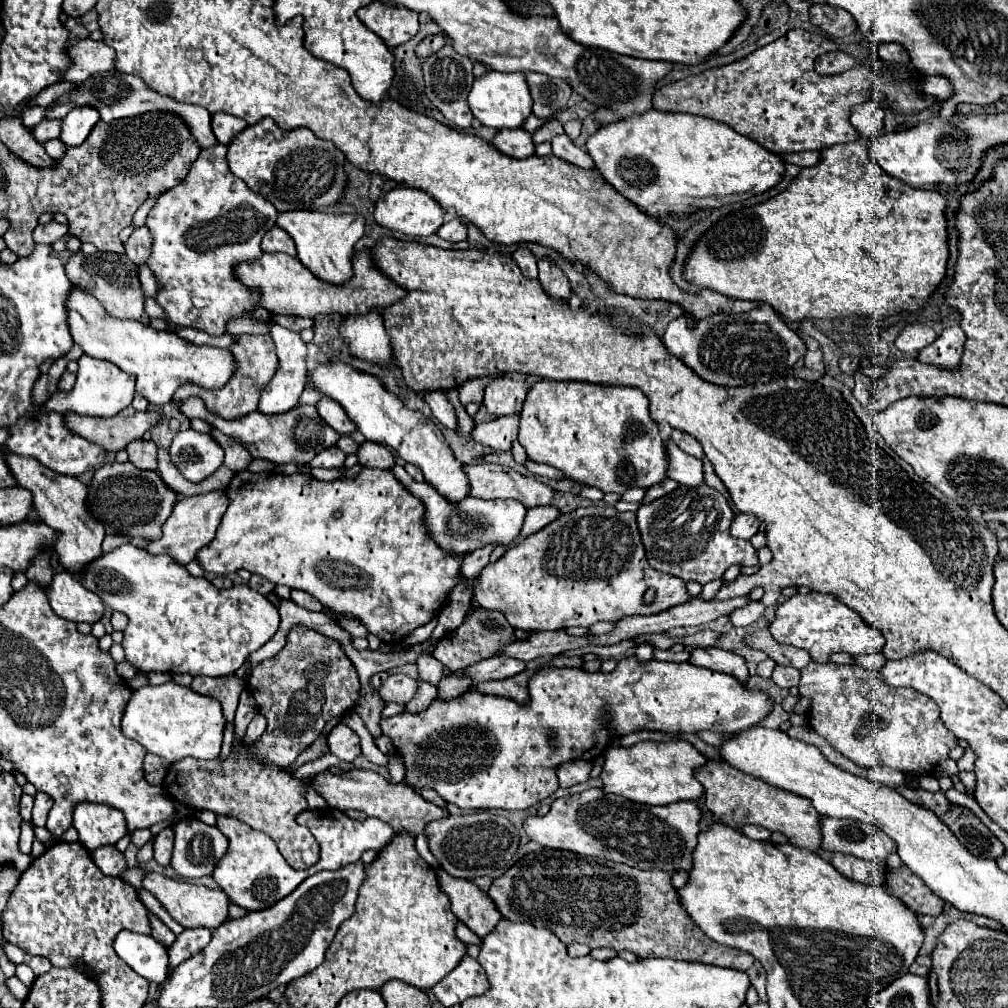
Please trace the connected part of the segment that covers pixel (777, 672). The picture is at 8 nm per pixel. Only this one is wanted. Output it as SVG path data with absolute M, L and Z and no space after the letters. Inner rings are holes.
M777 665L773 669L773 681L779 685L779 687L795 687L797 681L799 681L799 671L795 667L783 667L783 665Z

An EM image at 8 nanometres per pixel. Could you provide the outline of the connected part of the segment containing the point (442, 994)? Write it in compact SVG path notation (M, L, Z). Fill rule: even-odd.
M465 955L459 965L431 991L443 1003L443 1007L453 1007L465 1001L467 997L483 995L487 991L487 975L475 959Z

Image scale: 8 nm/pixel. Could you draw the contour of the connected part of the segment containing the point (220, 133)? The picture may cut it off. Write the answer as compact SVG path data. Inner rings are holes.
M213 113L211 125L217 141L223 145L227 145L243 127L247 127L245 121L239 121L239 117L231 117L227 113Z

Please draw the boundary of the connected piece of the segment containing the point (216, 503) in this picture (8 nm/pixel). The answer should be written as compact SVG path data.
M209 491L201 495L183 497L179 499L179 505L175 505L171 517L165 521L163 537L159 541L149 541L143 547L153 555L167 553L175 561L181 561L183 565L187 565L197 557L199 549L205 547L215 537L215 529L219 527L221 517L227 511L227 507L229 507L229 497L225 491Z

